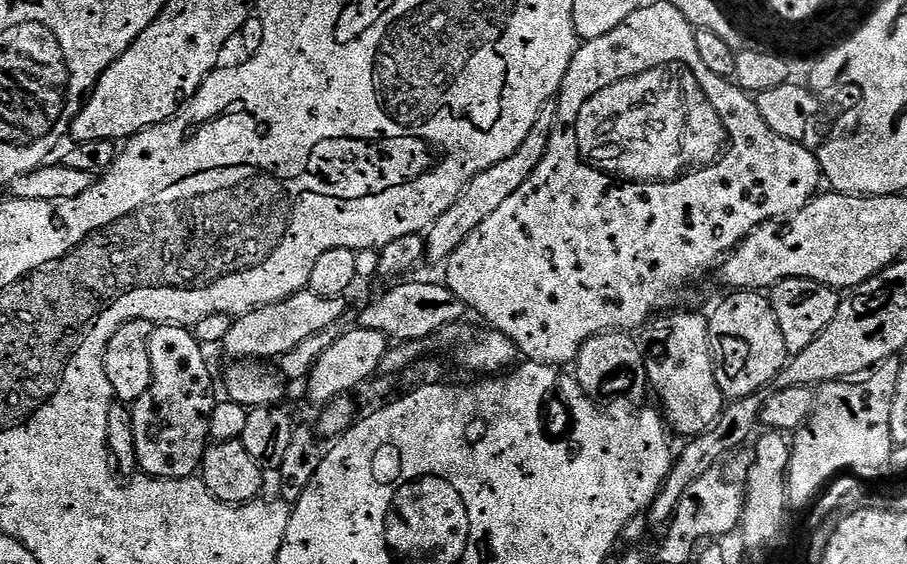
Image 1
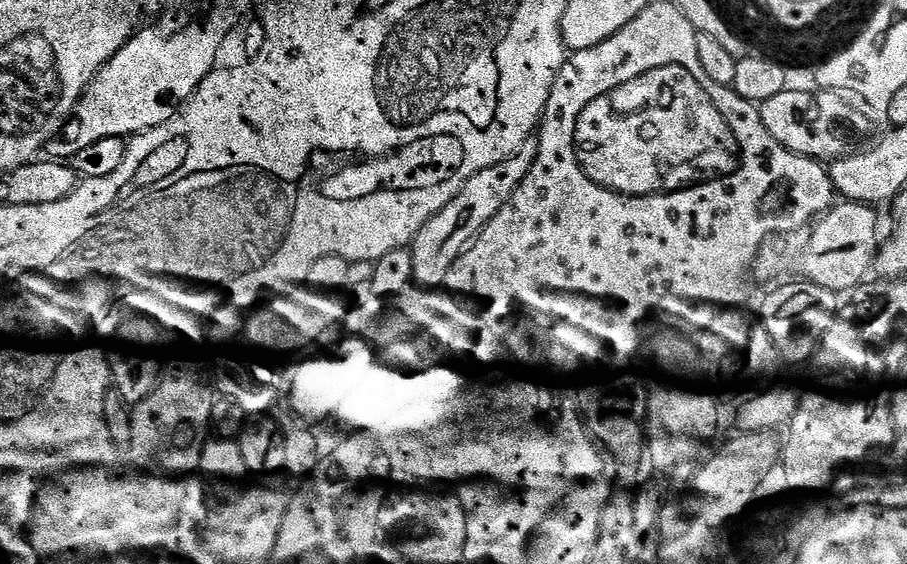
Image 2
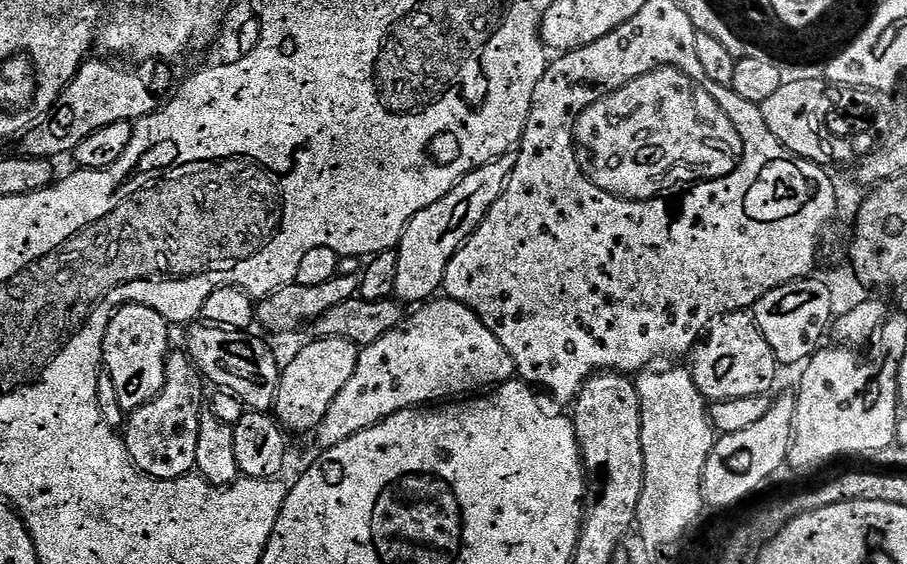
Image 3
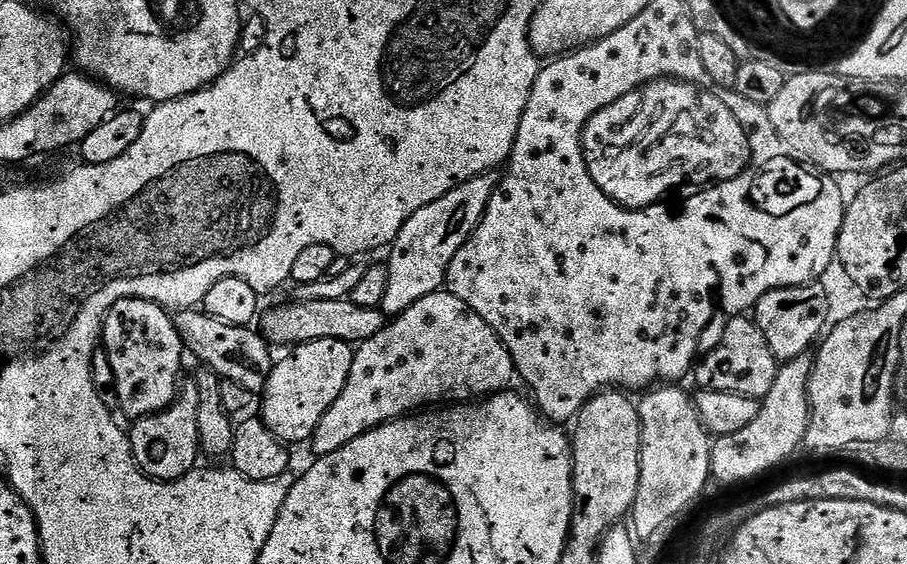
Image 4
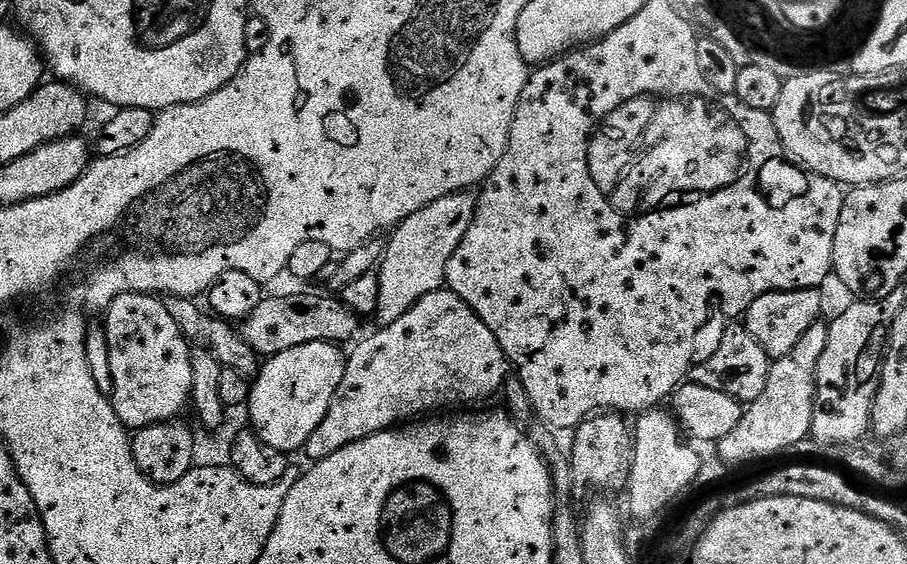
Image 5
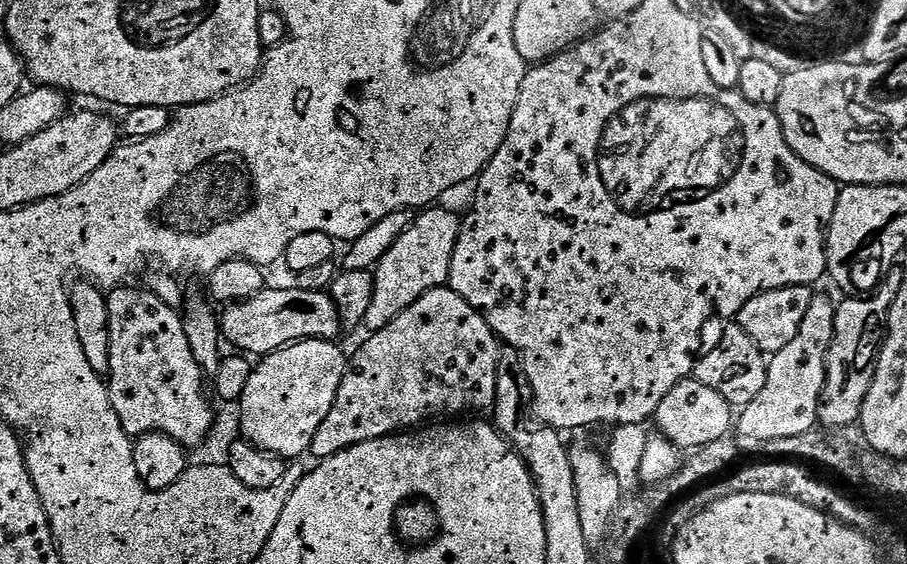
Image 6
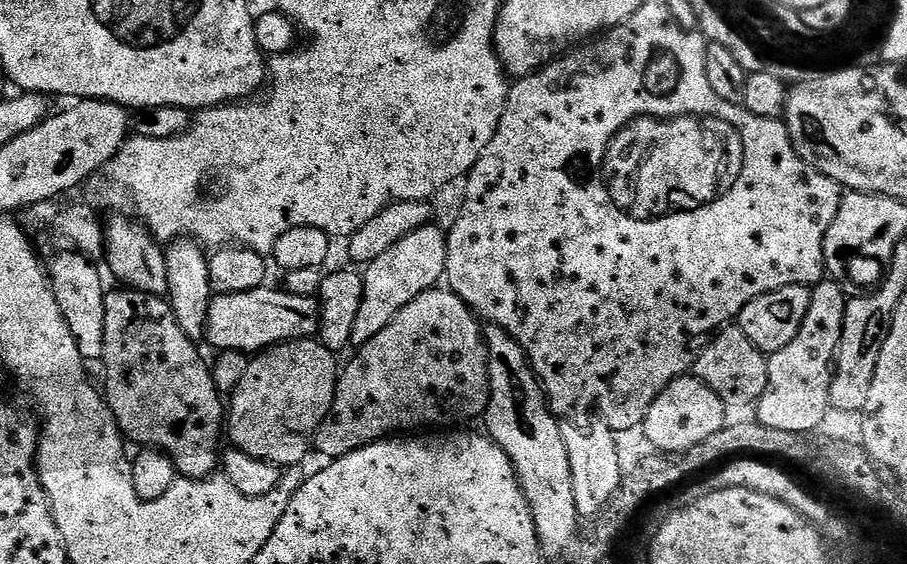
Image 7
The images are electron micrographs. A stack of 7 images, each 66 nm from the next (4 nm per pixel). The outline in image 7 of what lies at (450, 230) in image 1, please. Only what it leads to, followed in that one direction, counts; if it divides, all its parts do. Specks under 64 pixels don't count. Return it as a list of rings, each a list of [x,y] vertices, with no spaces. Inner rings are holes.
[[[428,223],[424,228],[414,230],[414,234],[406,234],[386,254],[374,258],[363,269],[364,293],[362,306],[358,310],[358,318],[354,322],[352,344],[359,346],[370,342],[374,334],[382,334],[386,326],[390,326],[396,317],[418,294],[430,291],[445,279],[444,267],[446,266],[446,250],[448,238],[445,229],[435,228],[435,223]]]

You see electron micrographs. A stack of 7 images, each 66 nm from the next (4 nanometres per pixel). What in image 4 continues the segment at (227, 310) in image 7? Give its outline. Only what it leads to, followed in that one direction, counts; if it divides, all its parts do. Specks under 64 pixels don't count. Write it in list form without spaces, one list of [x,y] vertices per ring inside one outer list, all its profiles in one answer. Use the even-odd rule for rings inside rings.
[[[350,298],[331,300],[330,302],[296,300],[291,303],[280,304],[277,308],[272,308],[269,312],[267,309],[263,313],[258,328],[269,345],[288,344],[287,346],[295,346],[309,344],[315,340],[345,340],[350,345],[359,346],[365,340],[377,336],[384,329],[386,323],[386,317],[380,308],[358,306]]]

